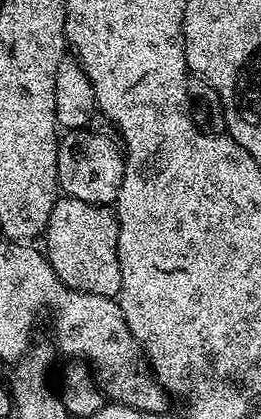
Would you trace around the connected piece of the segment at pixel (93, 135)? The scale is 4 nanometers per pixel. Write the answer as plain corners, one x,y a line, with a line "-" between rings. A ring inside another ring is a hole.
71,131
59,140
57,173
59,190
66,198
90,203
114,204
123,184
124,152
120,144
95,131

